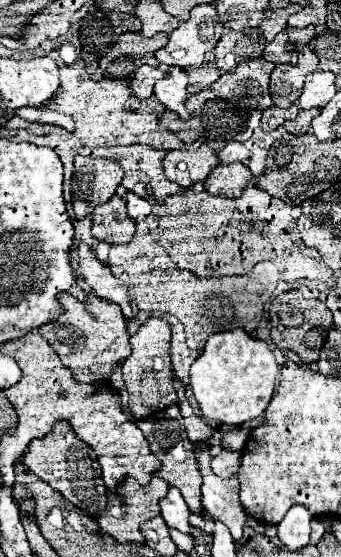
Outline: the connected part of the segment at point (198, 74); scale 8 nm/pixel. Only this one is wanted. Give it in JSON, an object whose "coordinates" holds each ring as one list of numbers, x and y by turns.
{"coordinates":[[209,52,205,56,205,64,203,66,187,68,185,72,189,74,189,92,191,94,197,94,197,92,209,88,221,76,221,70,215,64,215,54,213,52]]}

